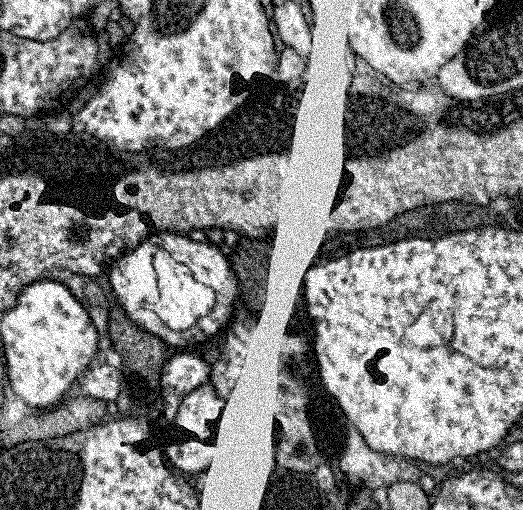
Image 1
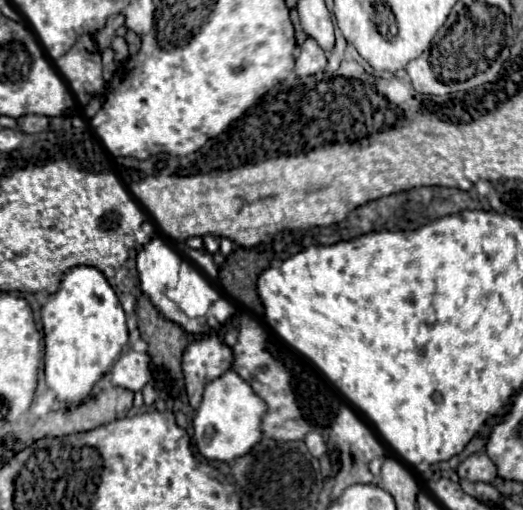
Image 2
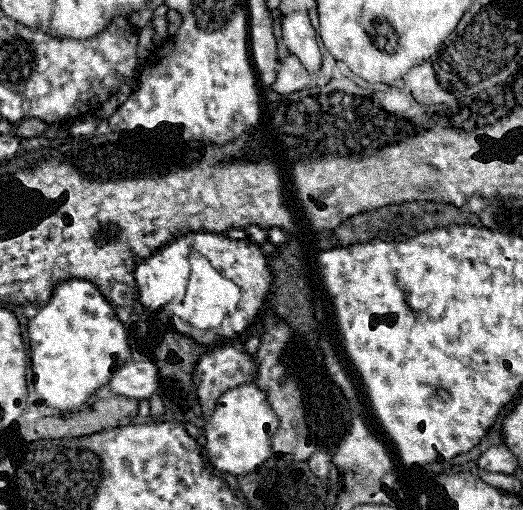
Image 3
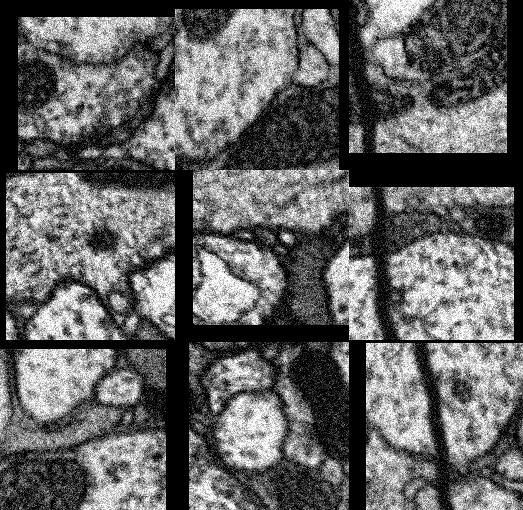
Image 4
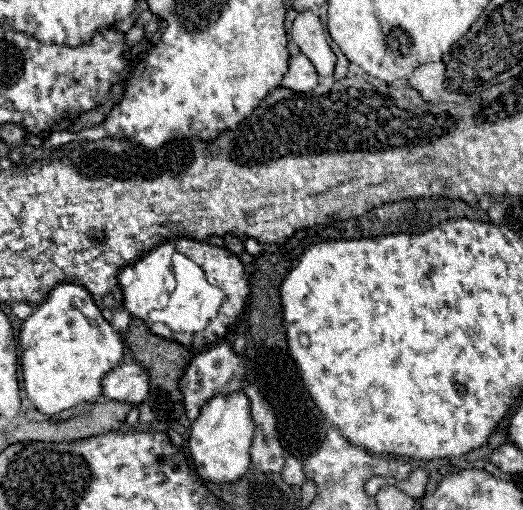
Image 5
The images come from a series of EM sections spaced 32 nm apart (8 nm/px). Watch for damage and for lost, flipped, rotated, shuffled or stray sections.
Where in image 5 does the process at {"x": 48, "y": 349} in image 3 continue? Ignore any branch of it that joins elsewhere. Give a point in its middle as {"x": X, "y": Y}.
{"x": 67, "y": 347}

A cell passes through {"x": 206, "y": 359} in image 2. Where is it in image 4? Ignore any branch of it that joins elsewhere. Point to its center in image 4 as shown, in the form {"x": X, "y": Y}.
{"x": 242, "y": 373}

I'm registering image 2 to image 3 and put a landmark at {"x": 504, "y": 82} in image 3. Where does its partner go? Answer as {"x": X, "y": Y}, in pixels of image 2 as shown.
{"x": 490, "y": 80}

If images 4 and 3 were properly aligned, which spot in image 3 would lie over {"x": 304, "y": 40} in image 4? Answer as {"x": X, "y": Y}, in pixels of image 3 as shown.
{"x": 283, "y": 51}

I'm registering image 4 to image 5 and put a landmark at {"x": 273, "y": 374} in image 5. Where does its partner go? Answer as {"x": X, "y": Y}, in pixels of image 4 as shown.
{"x": 311, "y": 377}

